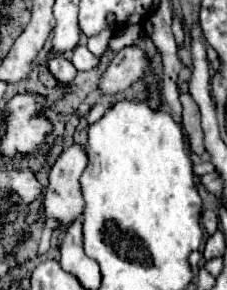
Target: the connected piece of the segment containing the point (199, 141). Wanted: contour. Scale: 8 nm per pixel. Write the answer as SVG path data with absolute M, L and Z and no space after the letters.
M179 91L179 99L183 105L183 129L189 137L191 151L195 155L203 155L205 153L205 139L203 139L203 131L201 131L199 107L197 107L197 103L193 103L193 97L189 93Z

